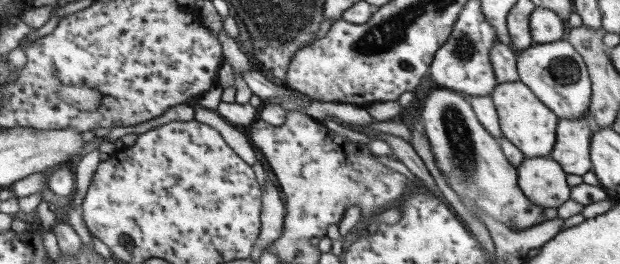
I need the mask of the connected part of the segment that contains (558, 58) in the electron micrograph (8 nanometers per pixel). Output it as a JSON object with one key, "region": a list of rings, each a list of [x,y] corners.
{"region":[[[566,40],[532,44],[526,49],[512,49],[520,80],[559,119],[578,119],[589,109],[591,83],[585,63]]]}

